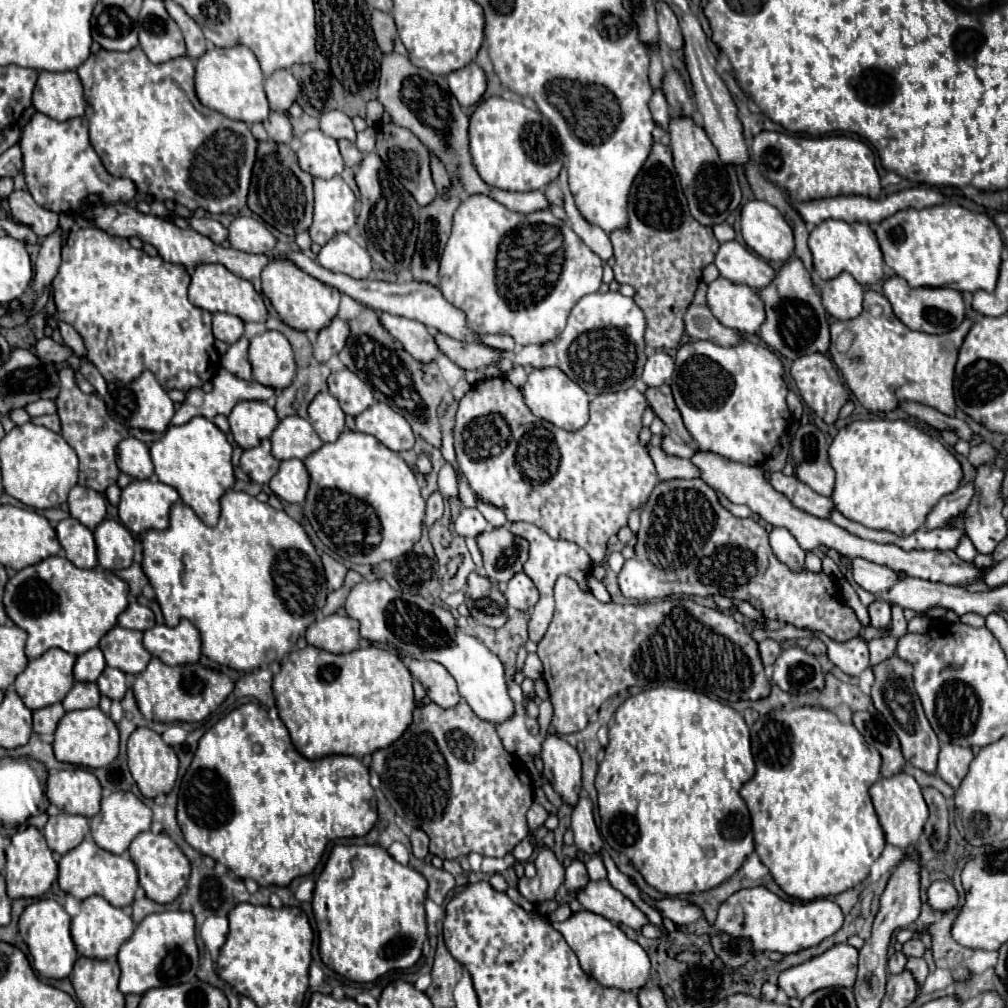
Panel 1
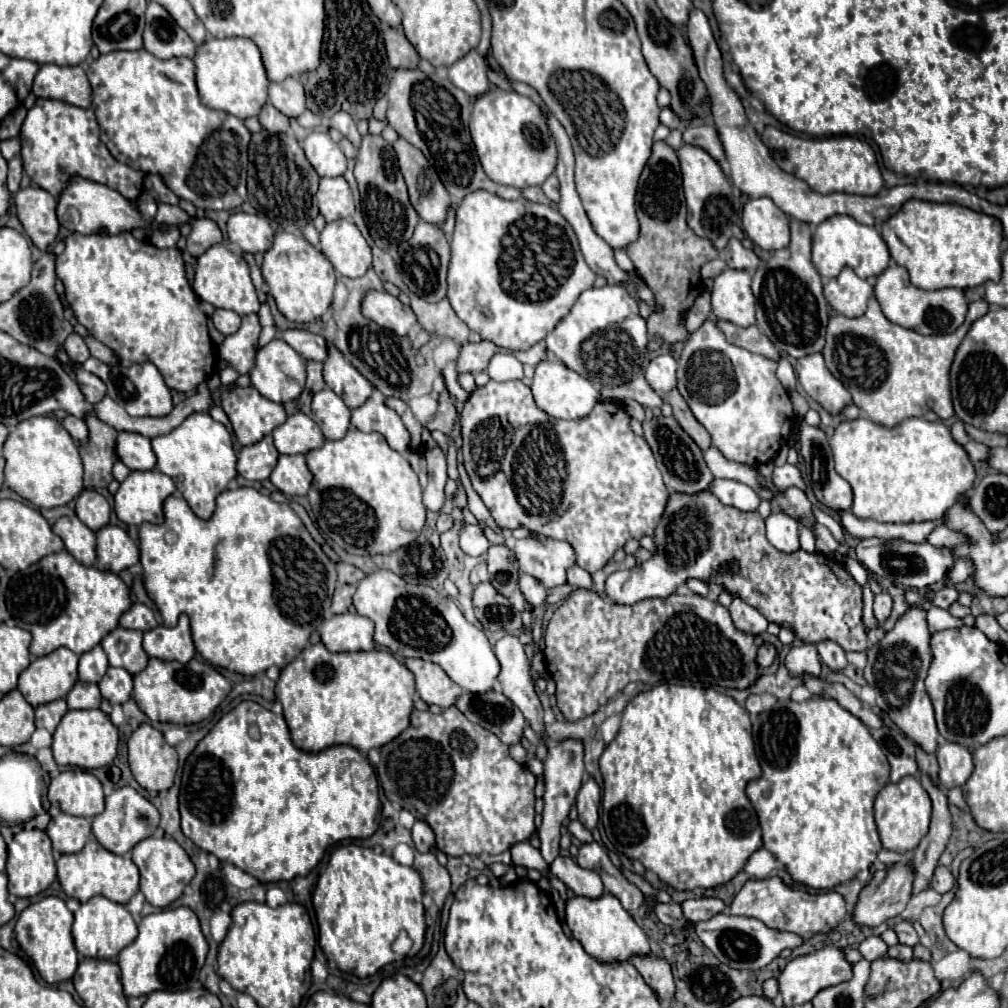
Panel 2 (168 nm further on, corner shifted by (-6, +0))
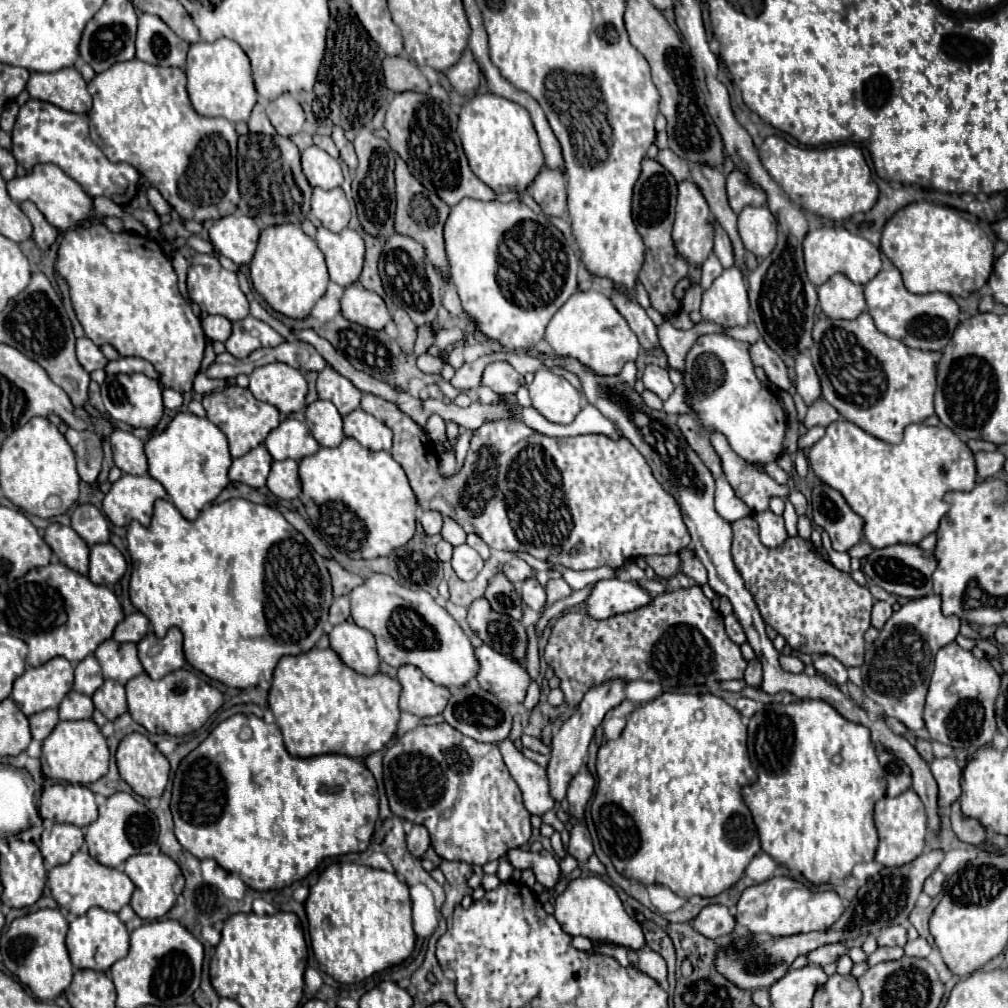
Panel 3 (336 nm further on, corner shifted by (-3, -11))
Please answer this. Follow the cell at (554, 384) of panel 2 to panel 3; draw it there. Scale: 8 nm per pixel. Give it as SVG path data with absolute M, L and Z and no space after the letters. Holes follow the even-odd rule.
M547 368L537 370L529 384L533 408L553 424L571 424L581 412L581 392L563 376L551 374Z

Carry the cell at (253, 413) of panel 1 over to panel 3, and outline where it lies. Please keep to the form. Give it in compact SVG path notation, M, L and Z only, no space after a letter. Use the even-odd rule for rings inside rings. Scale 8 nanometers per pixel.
M229 386L223 392L211 392L203 396L203 408L207 410L207 418L219 428L223 430L223 434L229 440L229 450L233 458L239 458L243 454L247 454L249 450L257 448L259 444L265 442L267 434L279 426L281 418L279 418L279 410L267 402L259 402L257 398L253 398L253 394L247 388L239 388L239 386Z

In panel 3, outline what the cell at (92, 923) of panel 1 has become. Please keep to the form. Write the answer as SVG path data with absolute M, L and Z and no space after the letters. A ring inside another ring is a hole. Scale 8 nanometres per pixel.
M91 908L87 910L87 914L77 916L69 924L67 950L75 968L91 968L107 972L113 966L113 962L125 958L125 954L129 952L129 932L117 914L107 912L103 908Z

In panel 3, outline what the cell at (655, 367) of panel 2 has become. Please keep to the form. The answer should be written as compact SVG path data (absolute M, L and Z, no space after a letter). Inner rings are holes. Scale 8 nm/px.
M649 364L643 372L643 384L647 390L655 392L663 402L673 394L675 386L673 382L669 380L669 372L661 366L655 366L655 364Z

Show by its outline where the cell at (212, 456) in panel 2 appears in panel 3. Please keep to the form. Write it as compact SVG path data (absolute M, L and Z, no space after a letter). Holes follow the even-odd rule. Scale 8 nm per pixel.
M179 412L169 426L145 442L145 454L149 460L149 474L163 484L177 510L195 520L203 506L213 502L229 484L227 472L231 466L231 454L225 434L207 418L199 418L191 412Z

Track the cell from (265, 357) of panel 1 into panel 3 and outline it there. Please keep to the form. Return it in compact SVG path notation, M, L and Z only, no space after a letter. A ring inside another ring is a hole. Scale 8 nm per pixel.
M283 362L255 368L249 374L249 390L257 400L273 404L281 414L293 414L305 408L307 382L297 368Z

